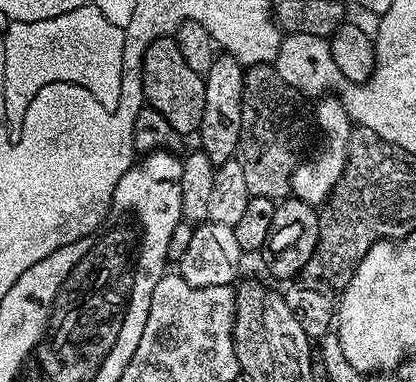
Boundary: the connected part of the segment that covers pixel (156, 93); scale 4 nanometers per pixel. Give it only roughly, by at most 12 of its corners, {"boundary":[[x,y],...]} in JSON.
{"boundary":[[175,39],[151,42],[140,78],[146,103],[176,132],[198,131],[204,77]]}

